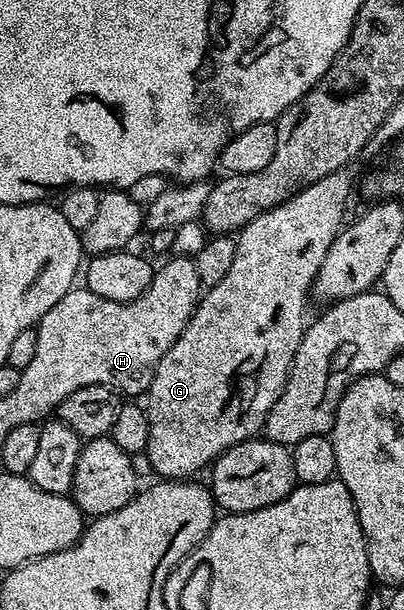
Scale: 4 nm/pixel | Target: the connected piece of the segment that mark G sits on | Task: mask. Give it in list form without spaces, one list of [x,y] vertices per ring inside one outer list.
[[[338,171],[319,179],[313,185],[298,191],[294,197],[288,197],[282,205],[276,205],[274,209],[268,209],[267,212],[259,214],[255,220],[247,223],[244,229],[236,234],[235,260],[231,263],[227,275],[223,275],[223,279],[219,279],[219,283],[210,285],[204,290],[203,296],[197,302],[197,309],[193,312],[192,319],[187,323],[187,327],[179,335],[179,339],[175,343],[171,343],[167,355],[163,355],[163,359],[159,359],[157,374],[147,390],[147,398],[149,397],[149,405],[147,404],[149,442],[145,448],[144,456],[149,457],[149,465],[158,473],[156,475],[158,478],[192,478],[197,475],[193,473],[199,472],[200,469],[208,470],[213,462],[217,460],[219,454],[230,449],[232,445],[256,438],[264,430],[265,420],[271,411],[271,407],[275,407],[279,395],[283,395],[283,387],[287,383],[289,372],[293,366],[293,356],[295,351],[299,351],[301,336],[305,334],[307,328],[305,300],[310,300],[313,279],[323,263],[323,255],[327,255],[331,243],[341,232],[343,222],[346,220],[345,200],[349,197],[349,177],[347,174],[348,172]]]

